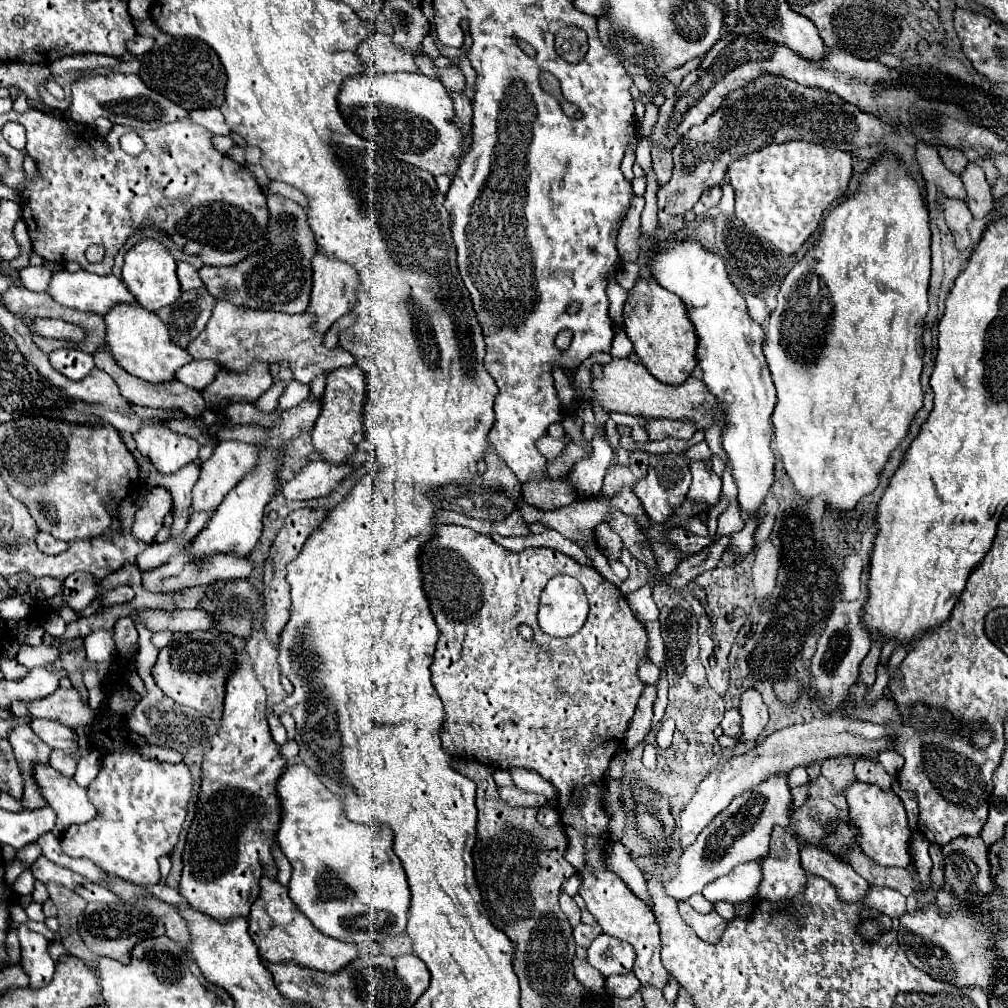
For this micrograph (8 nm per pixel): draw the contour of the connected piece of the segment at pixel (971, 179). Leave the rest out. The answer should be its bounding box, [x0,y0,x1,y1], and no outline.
[961,162,993,220]

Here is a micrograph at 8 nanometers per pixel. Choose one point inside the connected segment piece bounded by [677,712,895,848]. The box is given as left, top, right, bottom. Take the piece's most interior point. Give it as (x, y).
(822, 738)

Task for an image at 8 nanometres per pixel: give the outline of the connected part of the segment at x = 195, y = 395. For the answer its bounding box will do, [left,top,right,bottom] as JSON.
[95,350,203,418]

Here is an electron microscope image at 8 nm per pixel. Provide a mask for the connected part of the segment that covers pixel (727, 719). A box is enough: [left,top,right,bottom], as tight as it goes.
[721,708,741,738]

